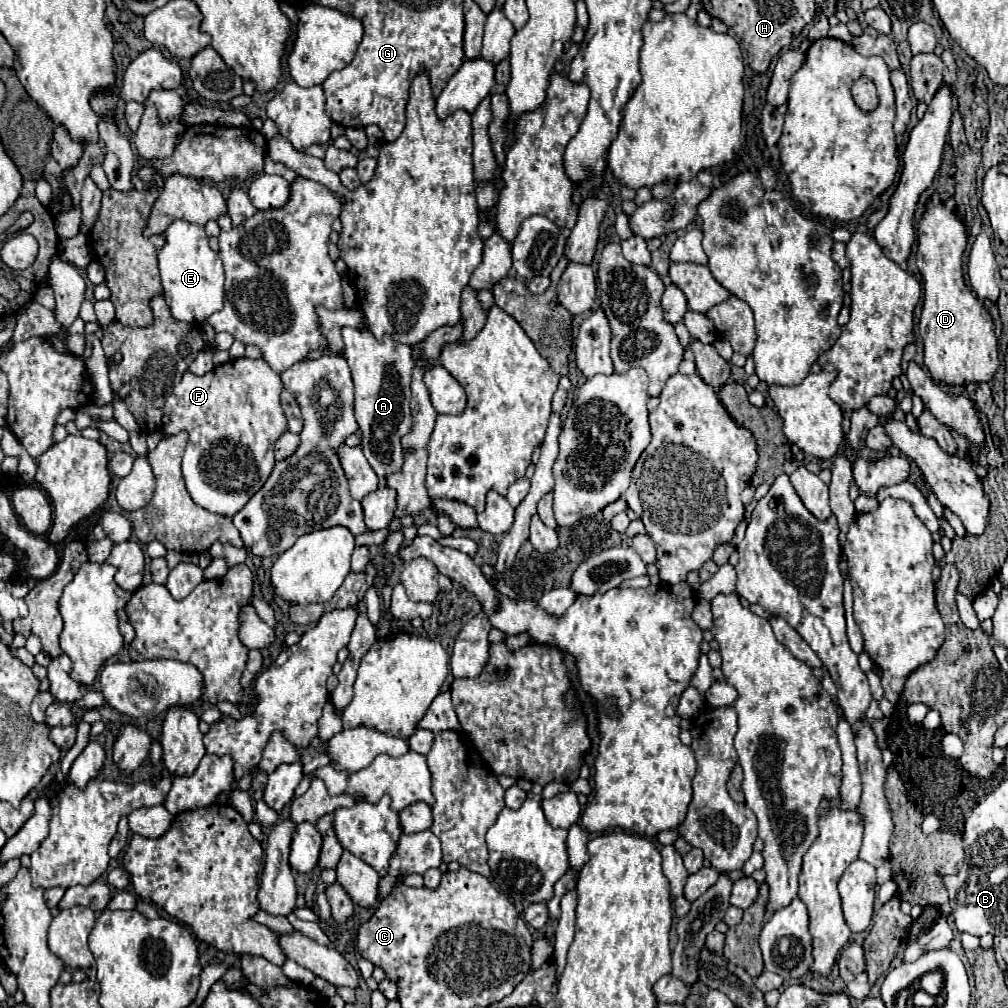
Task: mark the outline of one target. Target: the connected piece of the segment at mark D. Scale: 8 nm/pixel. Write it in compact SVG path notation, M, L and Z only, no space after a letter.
M932 198L926 202L926 212L918 224L918 252L916 266L922 274L924 284L924 304L920 316L920 336L924 342L924 364L930 370L932 378L944 384L966 384L966 382L988 382L992 380L998 368L998 340L994 334L994 324L984 308L984 304L974 296L974 292L964 282L962 272L962 256L968 242L968 228L958 218L956 210L948 208L942 202L934 202Z

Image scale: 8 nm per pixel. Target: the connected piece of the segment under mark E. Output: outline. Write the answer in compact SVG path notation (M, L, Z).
M176 220L164 232L166 244L158 252L160 276L164 286L164 298L172 310L172 316L182 322L204 322L210 314L222 308L224 298L224 270L220 256L208 246L208 236L202 226Z

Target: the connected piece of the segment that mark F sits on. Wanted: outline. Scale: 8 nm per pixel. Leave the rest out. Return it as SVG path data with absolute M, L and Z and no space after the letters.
M262 358L228 360L226 364L216 366L216 370L208 372L206 376L192 376L190 372L186 372L174 386L164 404L164 414L170 418L164 432L178 434L186 430L190 434L182 460L182 474L186 480L186 488L198 506L222 516L234 516L264 486L276 462L274 444L286 432L286 416L280 406L280 392L280 374L276 374Z

